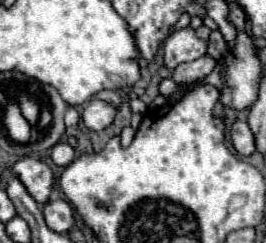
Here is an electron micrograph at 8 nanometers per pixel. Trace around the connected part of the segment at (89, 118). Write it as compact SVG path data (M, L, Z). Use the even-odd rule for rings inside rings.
M92 99L84 113L82 113L82 121L90 131L104 131L116 117L116 109L100 99Z

